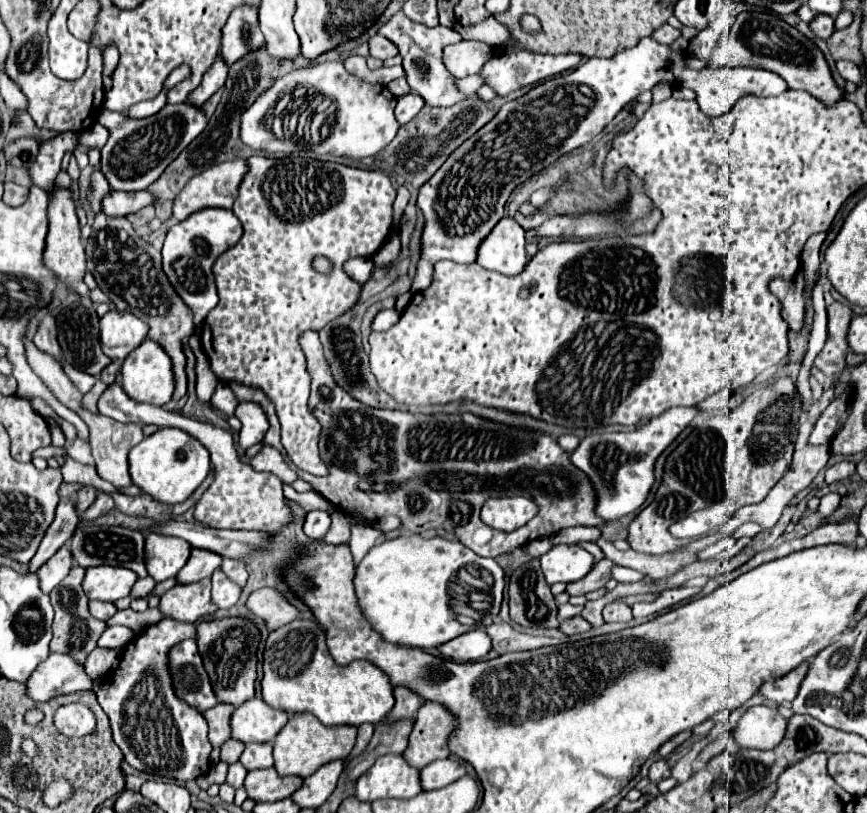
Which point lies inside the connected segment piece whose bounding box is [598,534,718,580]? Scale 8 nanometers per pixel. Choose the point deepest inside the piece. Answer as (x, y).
(658, 567)

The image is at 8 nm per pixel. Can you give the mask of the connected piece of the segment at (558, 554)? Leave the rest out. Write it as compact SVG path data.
M554 546L540 556L540 566L548 584L568 584L584 578L592 570L594 558L580 546Z

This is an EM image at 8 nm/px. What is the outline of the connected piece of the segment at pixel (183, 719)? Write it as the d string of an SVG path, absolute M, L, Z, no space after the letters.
M160 620L158 624L148 626L124 648L118 668L94 690L98 704L110 718L112 738L122 750L124 760L136 770L168 776L178 782L204 776L210 770L212 752L204 716L174 698L170 674L166 670L166 650L178 640L194 636L194 626L182 626L182 622Z

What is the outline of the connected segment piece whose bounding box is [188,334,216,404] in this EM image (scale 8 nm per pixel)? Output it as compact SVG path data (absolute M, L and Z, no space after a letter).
M196 334L190 336L188 344L190 344L190 348L192 348L194 356L196 356L196 394L198 394L198 400L202 404L208 404L214 390L216 390L216 378L208 368L208 358L206 358Z

